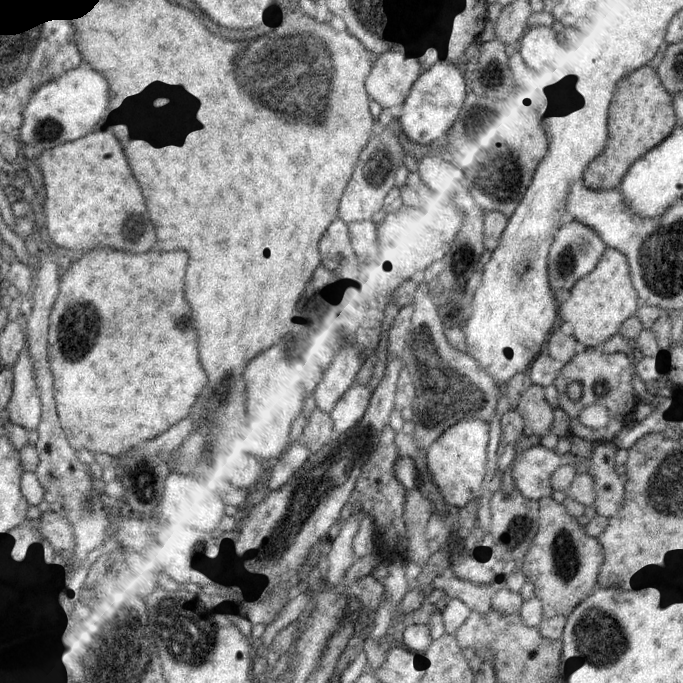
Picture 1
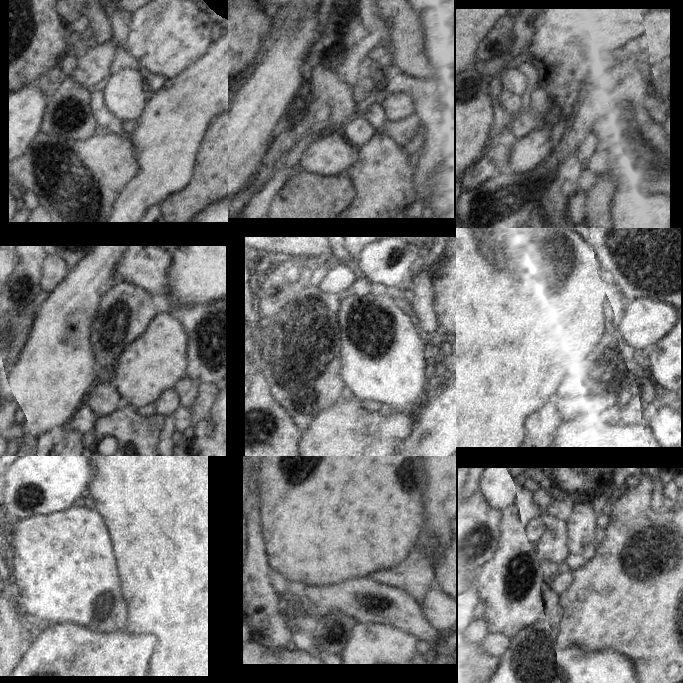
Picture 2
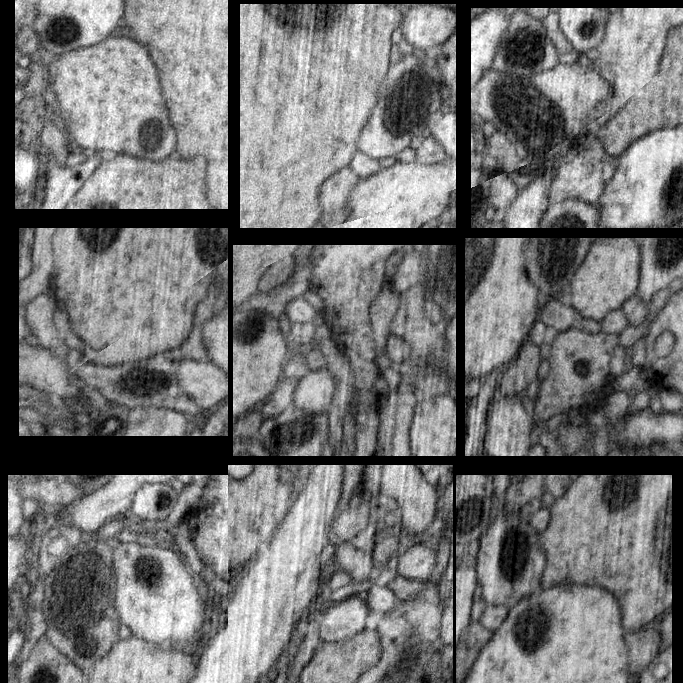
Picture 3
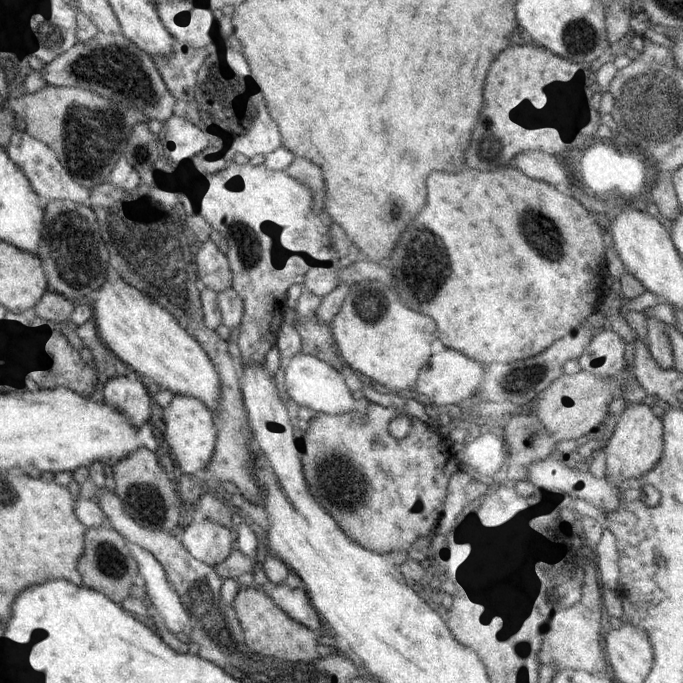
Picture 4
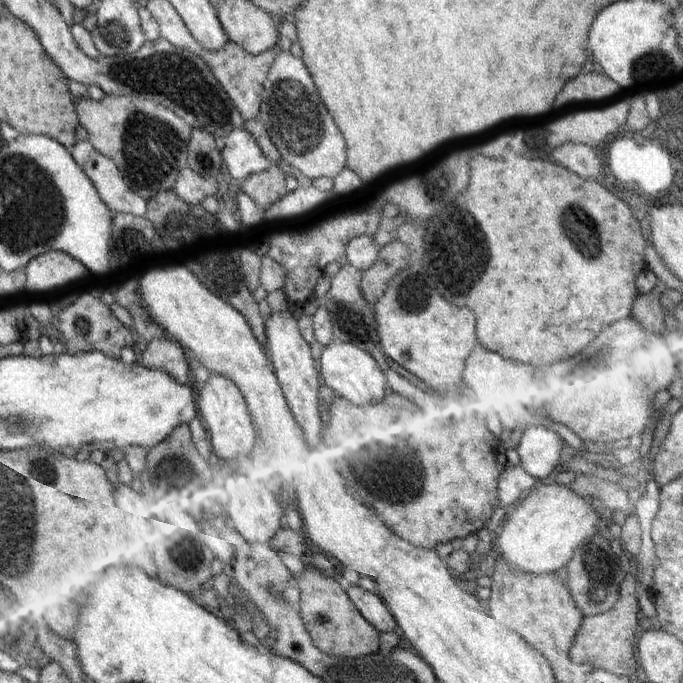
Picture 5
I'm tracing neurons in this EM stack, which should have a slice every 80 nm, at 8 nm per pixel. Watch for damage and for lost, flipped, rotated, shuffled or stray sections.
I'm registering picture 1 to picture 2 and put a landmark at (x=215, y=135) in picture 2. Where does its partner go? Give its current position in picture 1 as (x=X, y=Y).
(x=623, y=91)

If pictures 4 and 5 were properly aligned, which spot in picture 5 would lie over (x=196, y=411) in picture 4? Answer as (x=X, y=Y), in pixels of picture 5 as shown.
(x=226, y=382)

